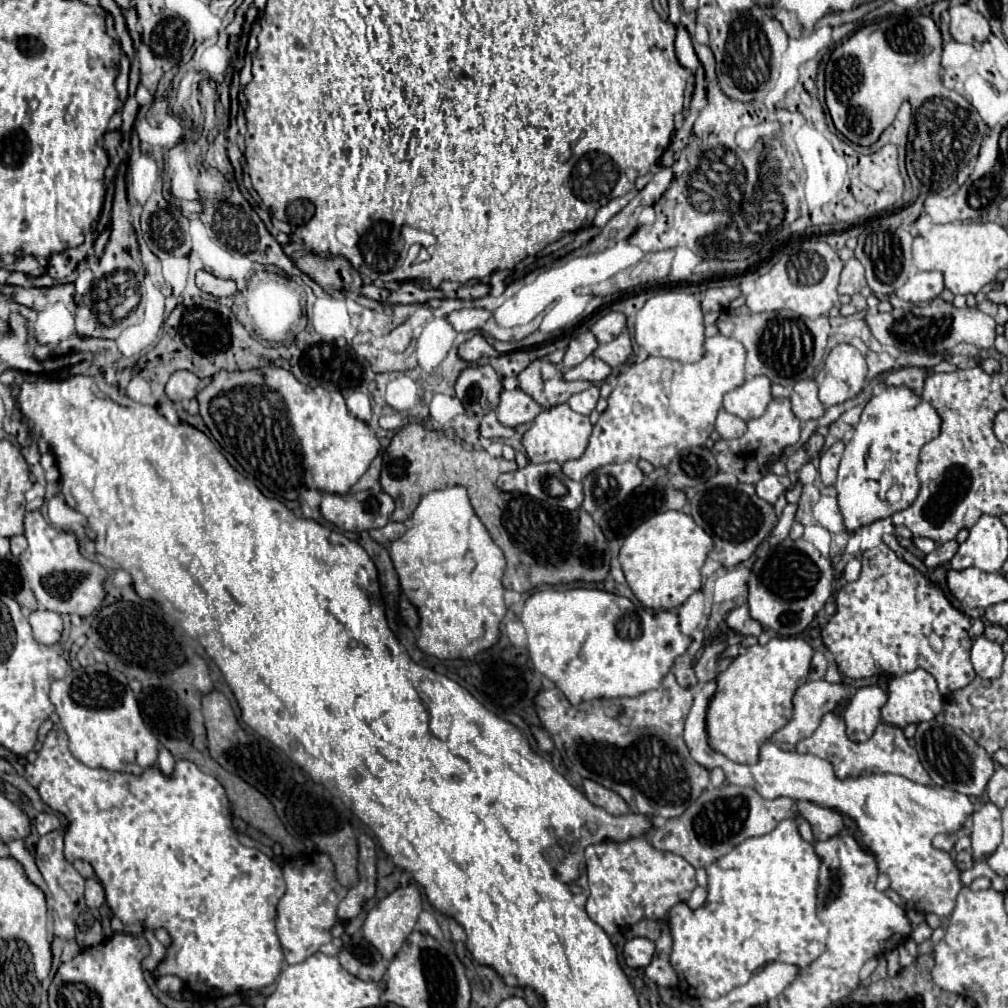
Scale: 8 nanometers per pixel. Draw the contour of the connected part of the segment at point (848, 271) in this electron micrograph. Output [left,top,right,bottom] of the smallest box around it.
[839,257,865,295]

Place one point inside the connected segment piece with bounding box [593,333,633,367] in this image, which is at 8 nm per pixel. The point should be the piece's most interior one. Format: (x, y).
(615, 353)

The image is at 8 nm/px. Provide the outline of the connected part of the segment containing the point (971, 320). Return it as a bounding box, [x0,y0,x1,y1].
[865,299,997,355]

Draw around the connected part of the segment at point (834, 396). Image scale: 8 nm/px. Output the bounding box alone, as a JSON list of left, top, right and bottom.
[817,345,867,407]

